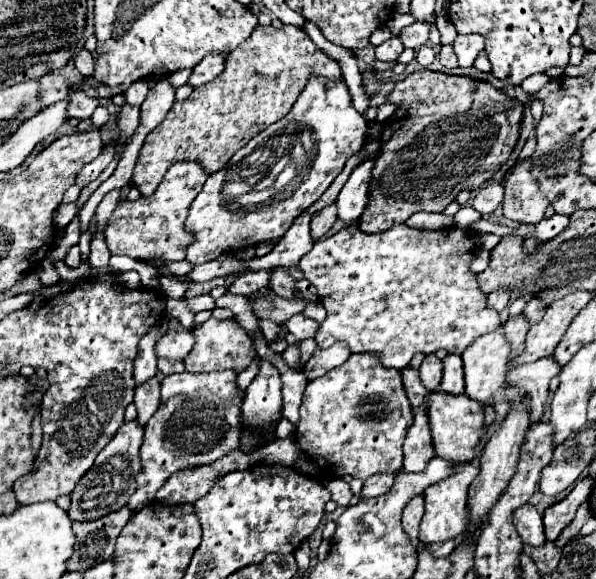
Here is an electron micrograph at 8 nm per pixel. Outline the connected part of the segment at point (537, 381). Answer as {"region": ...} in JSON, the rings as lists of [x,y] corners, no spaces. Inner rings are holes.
{"region":[[[542,358],[538,362],[512,368],[506,376],[506,386],[518,386],[522,390],[528,390],[532,396],[532,422],[538,424],[542,420],[546,398],[548,398],[548,384],[550,378],[554,378],[560,372],[560,366],[554,362],[554,358]]]}

